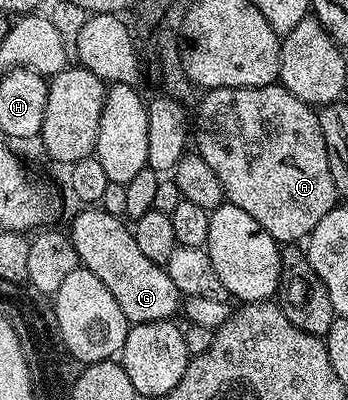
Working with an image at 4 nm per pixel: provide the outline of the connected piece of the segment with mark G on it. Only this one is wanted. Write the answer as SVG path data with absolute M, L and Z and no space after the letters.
M82 209L68 226L68 234L72 245L76 245L79 264L104 281L131 325L173 320L177 311L179 314L180 292L172 285L172 277L168 277L163 264L144 257L136 246L133 230L119 216L101 209Z

